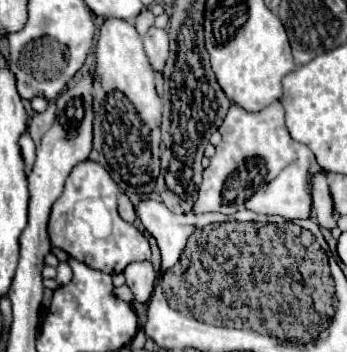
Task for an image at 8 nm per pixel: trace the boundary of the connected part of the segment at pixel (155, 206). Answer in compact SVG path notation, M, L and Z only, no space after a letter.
M157 200L139 202L137 216L159 244L162 272L173 268L181 260L187 238L197 228L223 220L219 214L173 214L163 202Z

